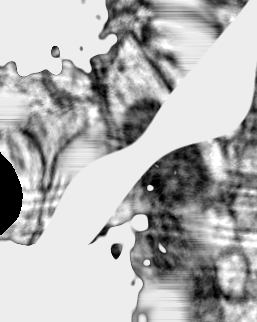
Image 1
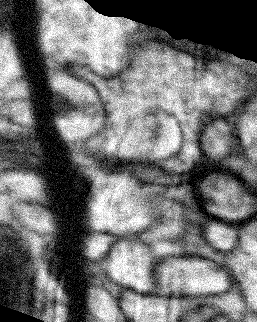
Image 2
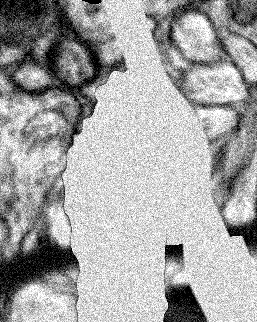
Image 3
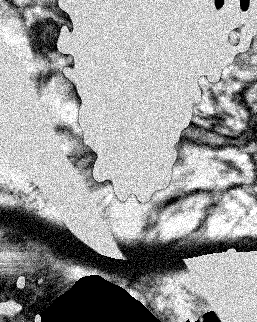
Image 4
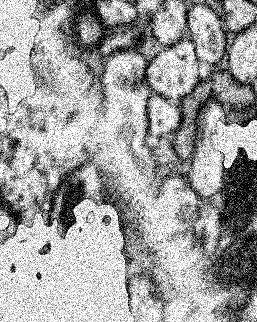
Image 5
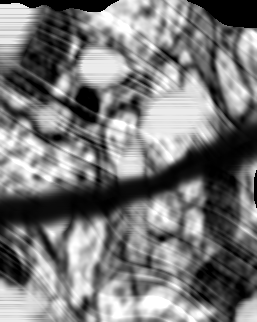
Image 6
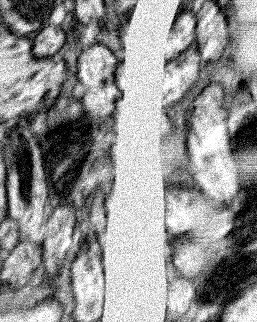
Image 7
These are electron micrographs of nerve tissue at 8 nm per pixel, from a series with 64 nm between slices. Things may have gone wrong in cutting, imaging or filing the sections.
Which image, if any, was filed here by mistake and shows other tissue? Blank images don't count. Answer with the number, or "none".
none

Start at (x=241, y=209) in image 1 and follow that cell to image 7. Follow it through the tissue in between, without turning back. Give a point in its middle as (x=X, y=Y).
(x=208, y=137)

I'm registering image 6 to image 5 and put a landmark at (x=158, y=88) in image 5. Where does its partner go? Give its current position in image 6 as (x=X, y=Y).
(x=153, y=155)

